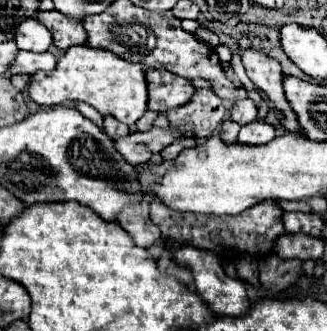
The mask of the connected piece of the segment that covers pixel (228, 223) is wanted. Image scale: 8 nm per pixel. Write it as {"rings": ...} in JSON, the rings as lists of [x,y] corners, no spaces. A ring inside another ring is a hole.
{"rings":[[[158,200],[150,202],[150,212],[154,212],[152,222],[160,228],[162,236],[176,238],[202,250],[216,250],[216,246],[226,246],[250,254],[268,254],[274,250],[276,238],[284,234],[282,208],[276,200],[256,204],[238,216],[194,216],[190,212],[174,212],[172,208],[166,208],[166,204],[158,204]]]}

